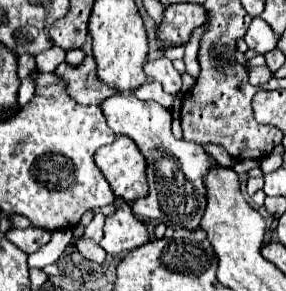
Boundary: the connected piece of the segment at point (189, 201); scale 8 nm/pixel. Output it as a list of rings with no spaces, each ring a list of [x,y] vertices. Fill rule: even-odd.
[[[119,94],[119,98],[107,98],[105,102],[101,102],[101,110],[107,118],[109,128],[117,134],[117,136],[129,136],[141,150],[141,154],[147,160],[147,182],[149,182],[149,194],[144,198],[139,198],[133,202],[133,214],[135,216],[143,216],[143,218],[153,218],[159,220],[167,226],[173,228],[197,228],[201,222],[201,216],[205,212],[205,186],[203,186],[203,176],[205,172],[215,164],[213,158],[203,150],[201,144],[195,142],[185,142],[185,140],[177,140],[171,134],[171,112],[167,108],[163,108],[157,102],[143,102],[139,98],[135,98],[133,94]]]

